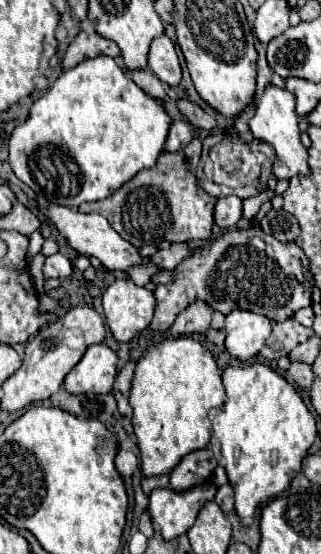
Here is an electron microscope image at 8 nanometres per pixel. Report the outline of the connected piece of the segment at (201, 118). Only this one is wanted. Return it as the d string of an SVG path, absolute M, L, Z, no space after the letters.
M179 99L179 101L177 101L177 107L179 107L179 111L187 117L187 121L189 121L191 125L195 125L195 127L213 129L213 127L217 125L215 119L213 119L209 113L205 113L197 103L193 103L193 101L189 101L189 99Z

